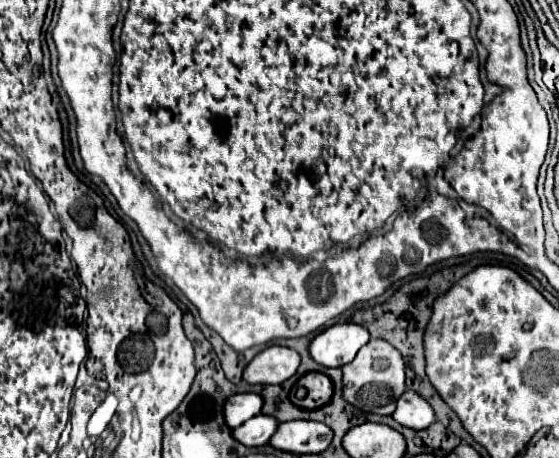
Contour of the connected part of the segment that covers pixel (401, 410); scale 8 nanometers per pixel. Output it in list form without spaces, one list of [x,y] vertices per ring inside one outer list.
[[[405,391],[397,399],[397,409],[393,413],[393,419],[403,427],[419,431],[431,427],[437,421],[437,417],[433,415],[433,407],[429,407],[429,403],[425,403],[425,399],[421,399],[421,395],[417,395],[415,391]]]

